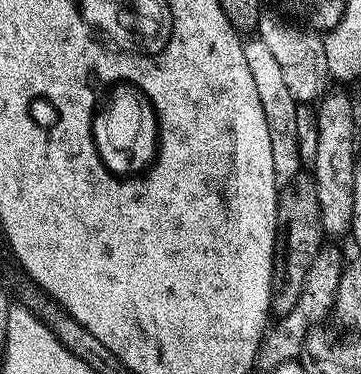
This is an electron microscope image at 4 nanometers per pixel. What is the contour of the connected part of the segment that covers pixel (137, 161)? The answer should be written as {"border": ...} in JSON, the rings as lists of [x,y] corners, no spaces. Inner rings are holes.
{"border":[[[118,85],[110,101],[95,114],[94,143],[103,166],[119,177],[143,172],[157,154],[157,119],[142,91],[132,85]]]}

